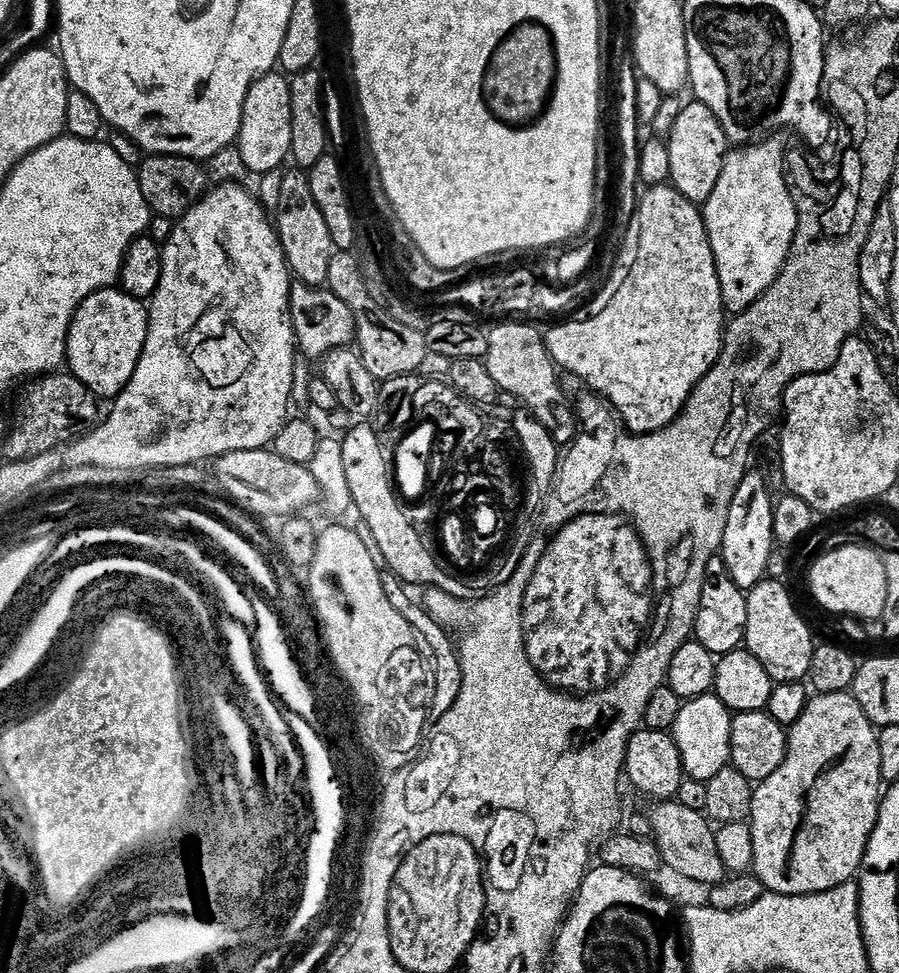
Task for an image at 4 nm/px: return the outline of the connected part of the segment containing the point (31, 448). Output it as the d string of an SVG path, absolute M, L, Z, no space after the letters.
M45 374L33 379L28 386L16 404L16 417L4 440L4 452L8 455L5 457L9 461L33 460L38 454L53 452L96 427L97 397L78 377L71 374Z

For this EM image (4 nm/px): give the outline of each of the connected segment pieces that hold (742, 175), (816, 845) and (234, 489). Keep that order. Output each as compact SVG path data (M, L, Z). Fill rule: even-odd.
M765 138L747 146L733 147L724 160L714 194L710 194L702 206L704 225L714 250L714 262L722 286L722 298L729 309L736 308L732 310L750 307L776 281L798 230L798 204L795 199L792 201L792 192L784 177L786 145L776 139L780 138Z
M851 691L813 695L809 699L806 710L798 722L794 722L787 729L788 753L778 770L770 774L770 778L759 781L758 787L752 794L752 810L750 825L753 838L753 860L751 871L756 871L756 876L765 884L769 893L777 896L809 896L815 892L831 892L840 884L849 883L857 875L860 863L864 860L864 851L868 845L870 834L876 825L876 818L880 813L882 799L882 779L880 771L881 759L879 757L877 729L866 718L862 706L852 695Z
M259 448L218 456L214 461L214 475L217 485L228 491L227 499L233 504L239 504L245 512L251 512L257 518L291 518L308 510L304 508L310 507L322 496L322 487L311 467L286 462L286 458L282 458L274 450Z

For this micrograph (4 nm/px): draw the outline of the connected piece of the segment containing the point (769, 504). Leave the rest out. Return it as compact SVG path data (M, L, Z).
M755 470L749 471L734 494L730 514L726 522L726 534L722 545L722 559L732 576L732 581L745 590L749 590L767 574L767 559L774 549L772 517L774 496L768 493L764 480Z

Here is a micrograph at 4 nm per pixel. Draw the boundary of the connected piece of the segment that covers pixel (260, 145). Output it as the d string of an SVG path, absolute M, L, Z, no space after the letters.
M269 74L255 80L246 94L238 147L249 173L272 172L289 159L292 151L290 80L287 75Z

